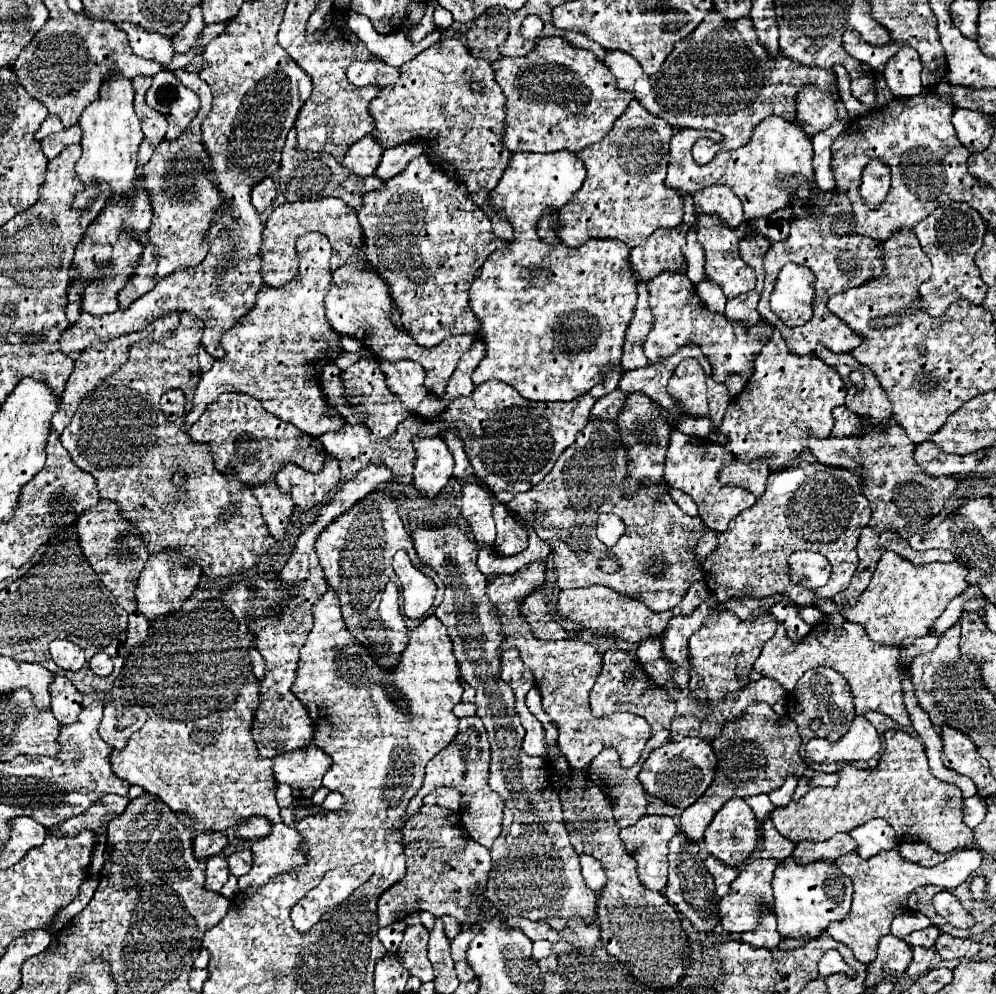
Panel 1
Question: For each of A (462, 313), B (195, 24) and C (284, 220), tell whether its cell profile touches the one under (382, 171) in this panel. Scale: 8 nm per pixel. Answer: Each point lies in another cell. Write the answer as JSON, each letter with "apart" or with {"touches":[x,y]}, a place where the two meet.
{"A":{"touches":[406,165]},"B":"apart","C":"apart"}

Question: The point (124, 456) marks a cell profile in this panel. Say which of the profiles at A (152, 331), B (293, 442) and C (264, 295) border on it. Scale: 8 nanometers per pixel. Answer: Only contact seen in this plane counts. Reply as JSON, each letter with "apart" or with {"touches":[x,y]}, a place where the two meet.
{"A":{"touches":[119,368]},"B":{"touches":[213,460]},"C":{"touches":[192,403]}}

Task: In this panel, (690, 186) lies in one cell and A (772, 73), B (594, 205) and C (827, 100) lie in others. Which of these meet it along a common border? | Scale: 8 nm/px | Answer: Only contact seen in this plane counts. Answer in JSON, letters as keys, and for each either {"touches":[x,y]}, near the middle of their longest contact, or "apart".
{"A":{"touches":[759,123]},"B":{"touches":[667,168]},"C":{"touches":[802,129]}}

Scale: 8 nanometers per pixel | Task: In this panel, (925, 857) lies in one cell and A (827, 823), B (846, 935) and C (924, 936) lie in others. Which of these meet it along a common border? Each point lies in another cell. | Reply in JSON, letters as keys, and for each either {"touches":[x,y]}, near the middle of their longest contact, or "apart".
{"A":{"touches":[922,842]},"B":{"touches":[916,862]},"C":"apart"}

